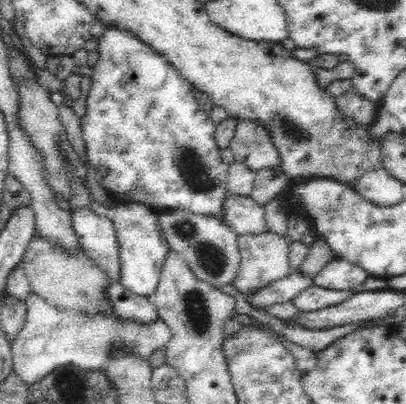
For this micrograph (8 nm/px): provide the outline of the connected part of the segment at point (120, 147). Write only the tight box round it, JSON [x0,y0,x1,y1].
[81,26,229,220]

